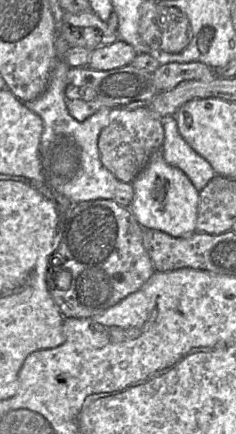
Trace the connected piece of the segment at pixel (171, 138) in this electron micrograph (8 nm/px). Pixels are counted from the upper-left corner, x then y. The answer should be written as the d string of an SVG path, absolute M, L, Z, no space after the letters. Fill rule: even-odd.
M174 116L163 118L162 125L164 128L164 142L160 149L162 157L169 165L182 170L200 192L217 174L210 163L182 138Z

